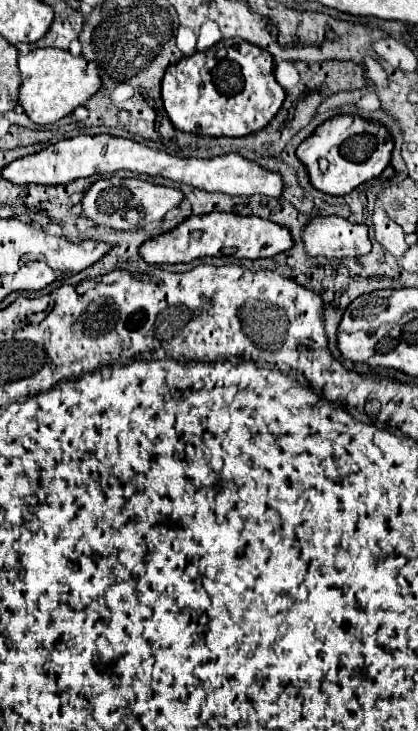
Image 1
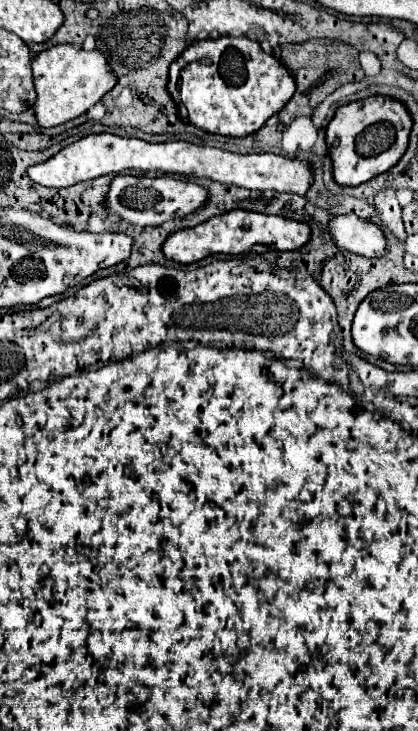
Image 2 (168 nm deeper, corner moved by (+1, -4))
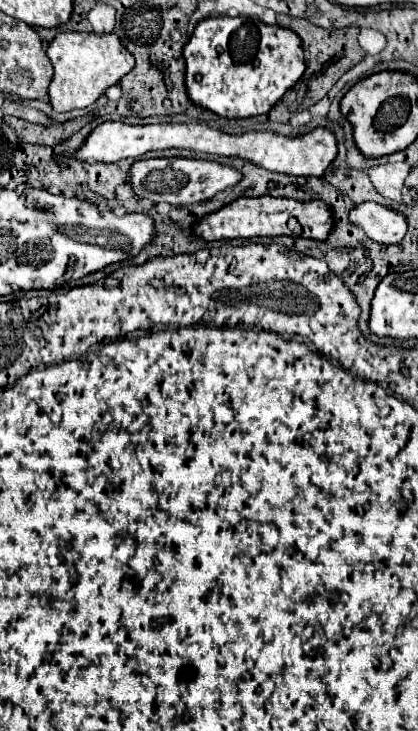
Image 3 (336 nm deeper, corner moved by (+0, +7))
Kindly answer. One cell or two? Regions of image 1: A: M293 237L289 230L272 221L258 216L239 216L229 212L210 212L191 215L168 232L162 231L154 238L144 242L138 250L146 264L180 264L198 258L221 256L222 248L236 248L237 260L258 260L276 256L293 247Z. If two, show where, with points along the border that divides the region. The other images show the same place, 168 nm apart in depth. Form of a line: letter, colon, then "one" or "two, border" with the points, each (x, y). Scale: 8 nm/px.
A: one

